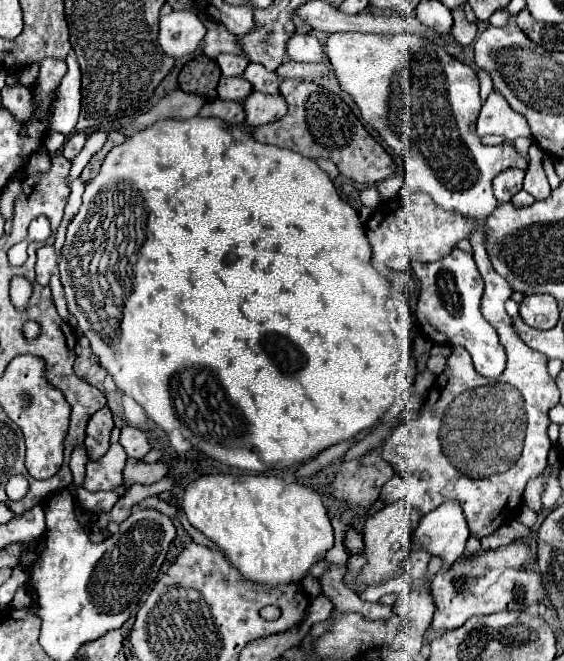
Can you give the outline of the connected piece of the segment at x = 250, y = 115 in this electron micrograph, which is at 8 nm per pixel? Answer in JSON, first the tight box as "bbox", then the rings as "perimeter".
{"bbox":[243,91,287,127],"perimeter":[[[253,91],[245,99],[243,107],[247,113],[247,123],[253,127],[279,121],[287,113],[287,101],[279,93],[277,95],[265,95],[261,91]]]}

